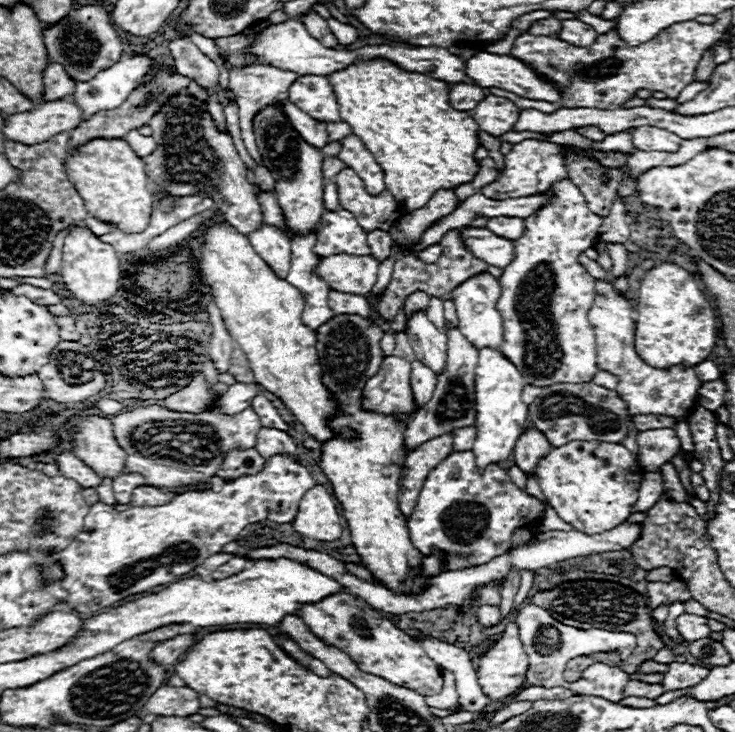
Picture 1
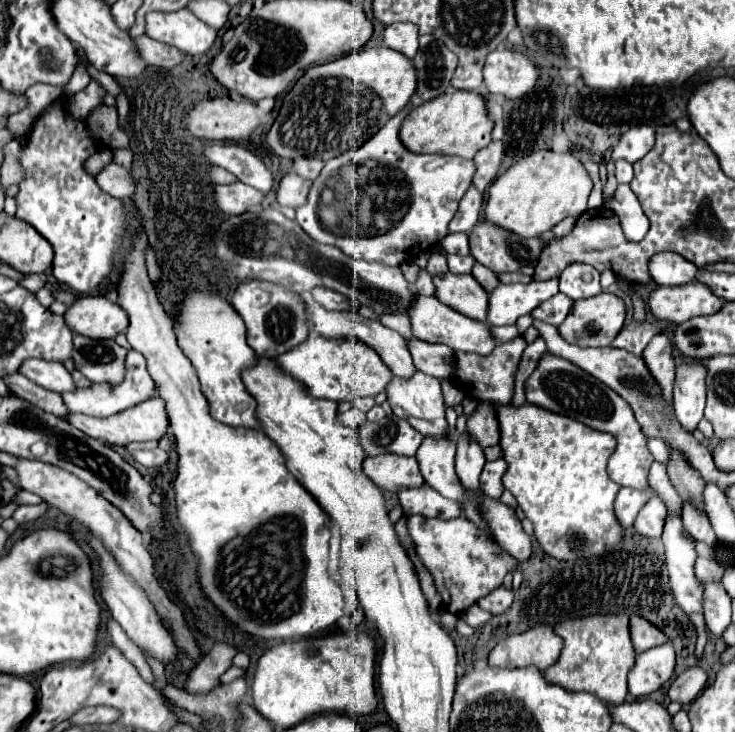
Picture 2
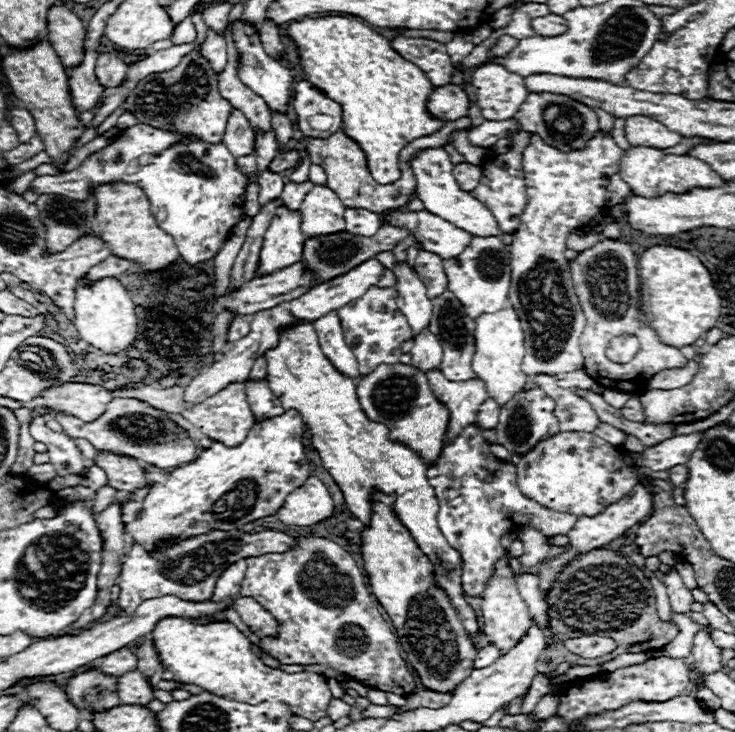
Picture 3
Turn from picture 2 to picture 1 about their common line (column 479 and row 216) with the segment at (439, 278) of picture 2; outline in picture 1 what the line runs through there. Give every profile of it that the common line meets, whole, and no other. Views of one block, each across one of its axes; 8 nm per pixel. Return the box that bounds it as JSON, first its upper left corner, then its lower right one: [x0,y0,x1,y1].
[254,104,324,238]

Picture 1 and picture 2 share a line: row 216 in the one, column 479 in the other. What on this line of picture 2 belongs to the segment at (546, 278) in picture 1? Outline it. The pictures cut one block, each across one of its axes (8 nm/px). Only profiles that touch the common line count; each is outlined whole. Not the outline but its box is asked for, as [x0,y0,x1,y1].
[408,516,518,616]

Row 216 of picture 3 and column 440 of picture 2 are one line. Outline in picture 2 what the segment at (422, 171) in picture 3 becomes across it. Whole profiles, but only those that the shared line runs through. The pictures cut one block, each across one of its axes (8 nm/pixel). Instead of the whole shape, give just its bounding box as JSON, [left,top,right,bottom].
[416,438,464,504]

